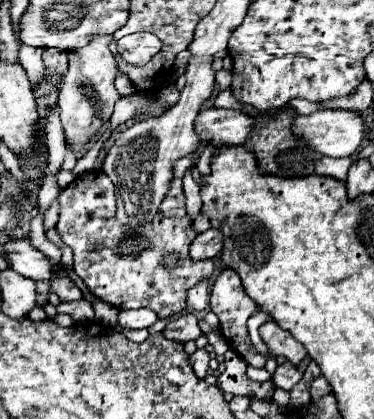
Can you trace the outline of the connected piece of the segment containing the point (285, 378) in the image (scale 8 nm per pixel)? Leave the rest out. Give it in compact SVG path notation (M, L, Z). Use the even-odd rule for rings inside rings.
M285 362L285 364L279 364L277 366L277 370L275 370L275 374L273 374L273 384L277 386L277 388L281 388L281 390L291 390L299 380L301 380L301 372L295 368L295 366L291 366L291 362Z

